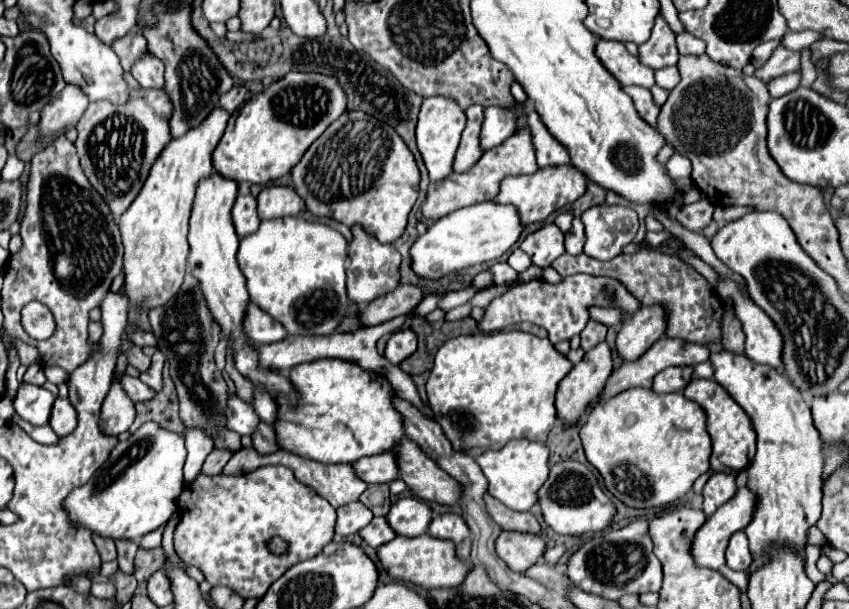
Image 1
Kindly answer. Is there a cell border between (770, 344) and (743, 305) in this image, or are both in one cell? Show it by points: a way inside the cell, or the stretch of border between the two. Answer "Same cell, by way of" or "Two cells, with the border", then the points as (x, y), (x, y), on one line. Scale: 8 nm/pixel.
Same cell, by way of (771, 341)

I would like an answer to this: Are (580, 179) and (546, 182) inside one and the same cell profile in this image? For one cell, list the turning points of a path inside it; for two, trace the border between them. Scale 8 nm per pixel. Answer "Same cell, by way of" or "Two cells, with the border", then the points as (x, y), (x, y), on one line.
Same cell, by way of (569, 175)

